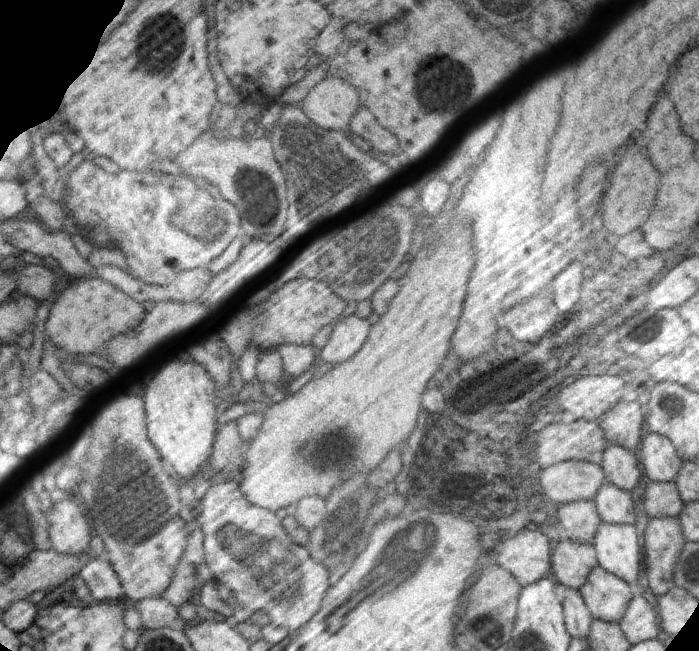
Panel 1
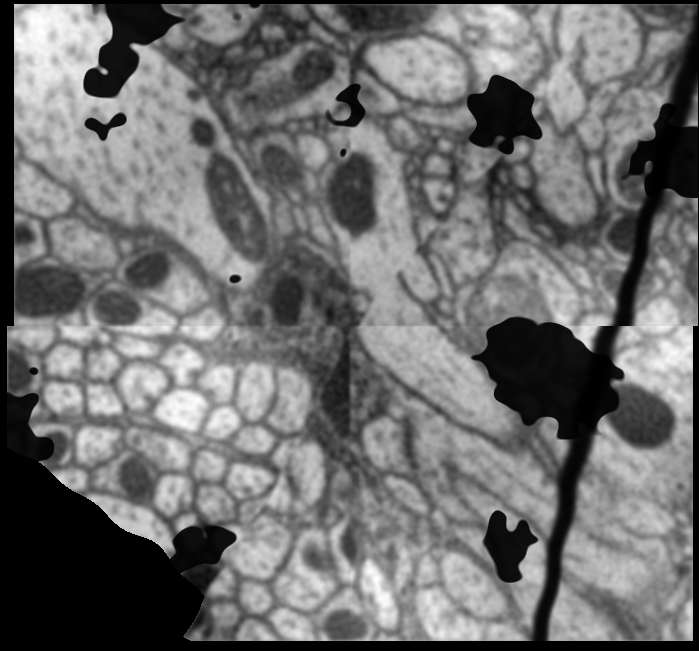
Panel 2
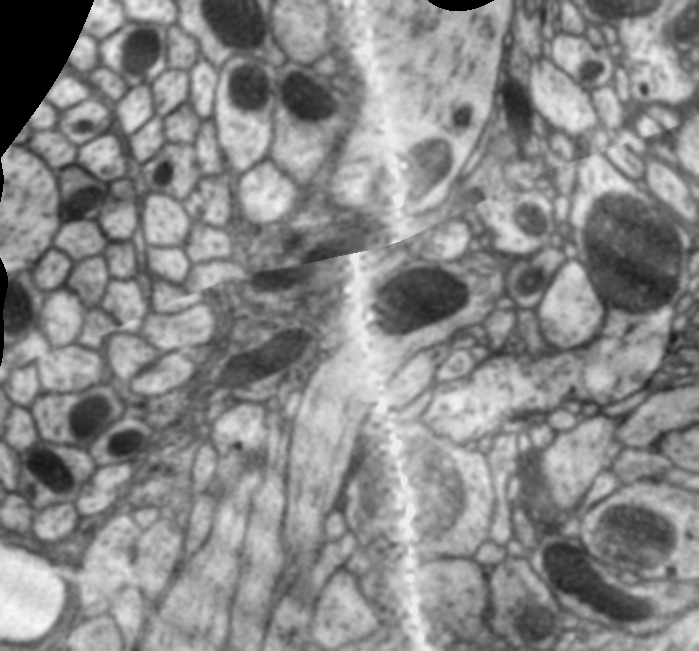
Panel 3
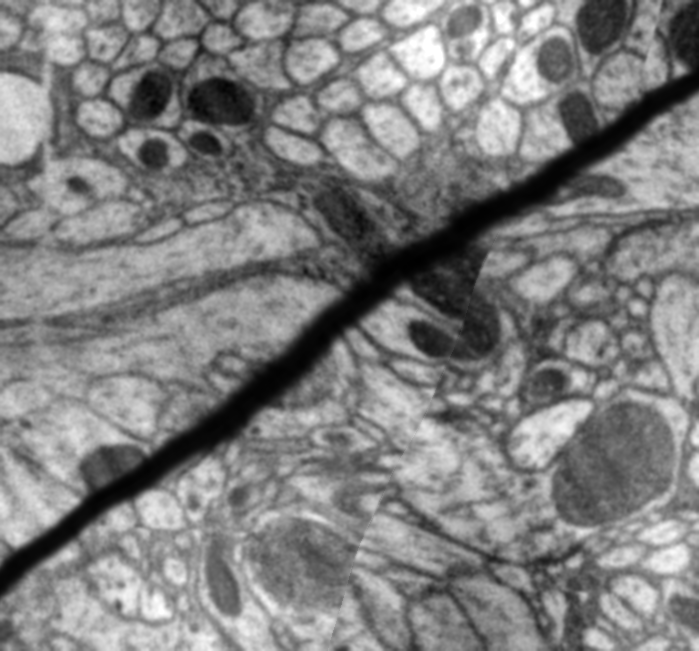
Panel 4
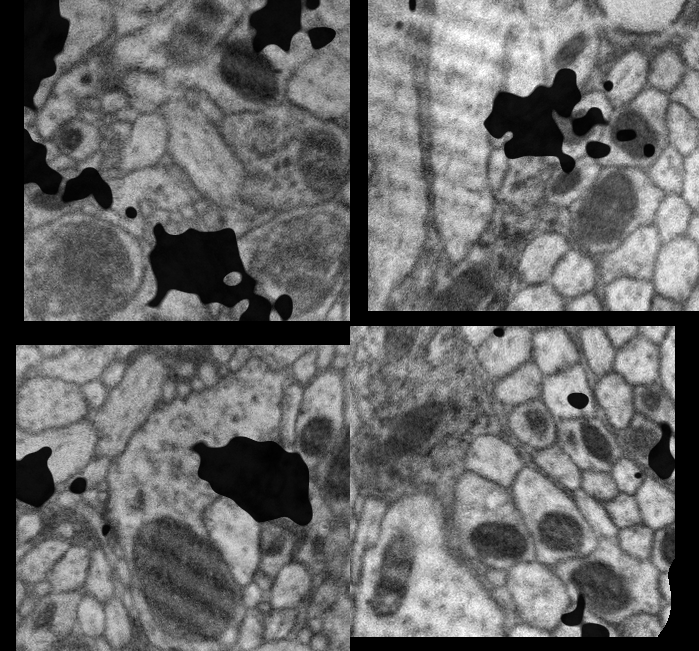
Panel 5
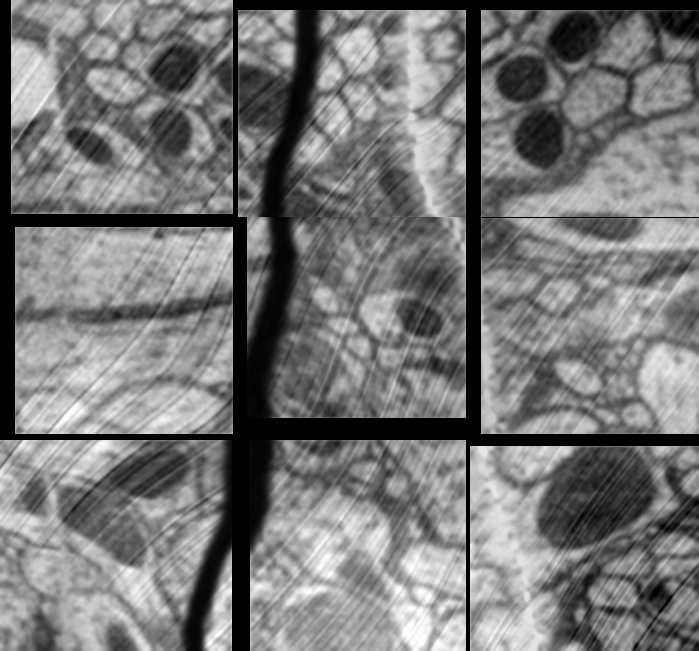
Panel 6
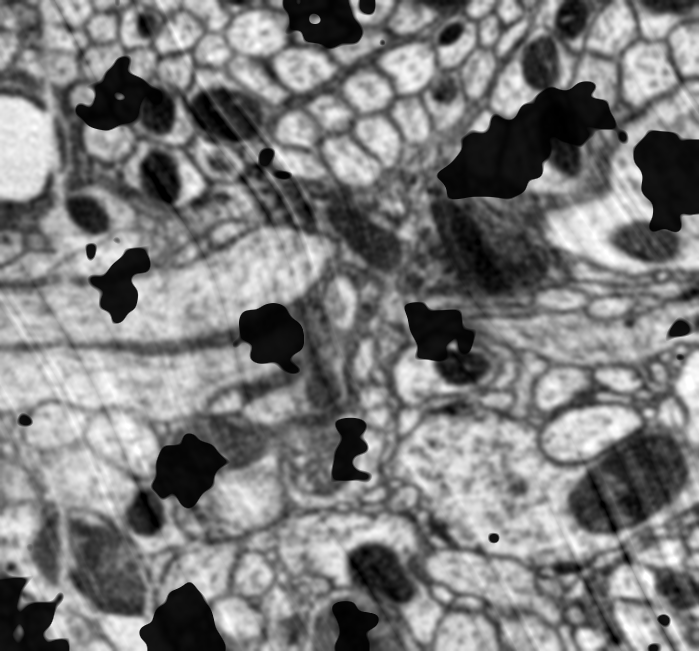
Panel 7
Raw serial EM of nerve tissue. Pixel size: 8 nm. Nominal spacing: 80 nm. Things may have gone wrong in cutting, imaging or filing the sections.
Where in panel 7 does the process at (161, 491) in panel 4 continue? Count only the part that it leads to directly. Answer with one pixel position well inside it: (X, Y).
(234, 617)

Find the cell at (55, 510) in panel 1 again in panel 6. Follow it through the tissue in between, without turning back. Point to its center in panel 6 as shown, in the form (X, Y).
(698, 481)

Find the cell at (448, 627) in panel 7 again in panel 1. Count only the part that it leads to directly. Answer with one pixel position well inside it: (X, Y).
(83, 318)

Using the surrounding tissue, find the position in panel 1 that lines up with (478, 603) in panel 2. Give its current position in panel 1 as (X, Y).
(642, 181)

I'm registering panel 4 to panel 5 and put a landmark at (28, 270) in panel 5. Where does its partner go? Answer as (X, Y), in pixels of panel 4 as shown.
(312, 618)

